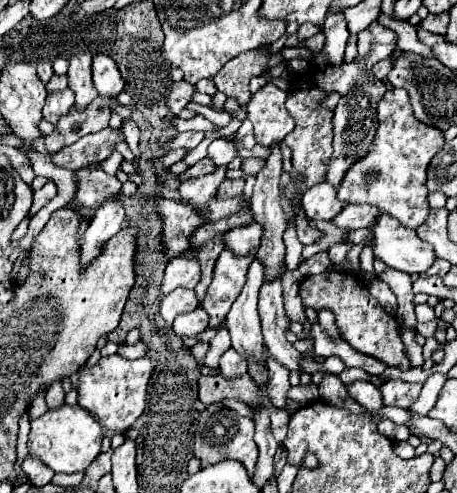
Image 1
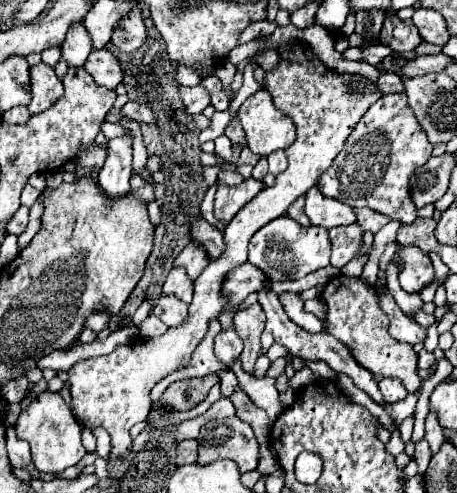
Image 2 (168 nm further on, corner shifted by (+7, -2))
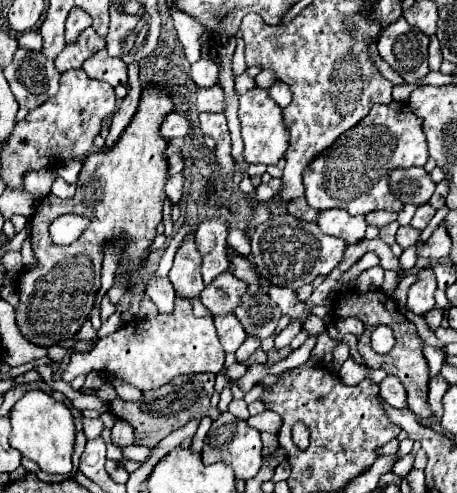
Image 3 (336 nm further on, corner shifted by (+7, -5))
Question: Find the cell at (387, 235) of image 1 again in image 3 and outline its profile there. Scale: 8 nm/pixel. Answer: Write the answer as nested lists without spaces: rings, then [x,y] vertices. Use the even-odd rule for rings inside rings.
[[[424,268],[418,274],[418,282],[408,292],[408,308],[416,316],[424,316],[434,308],[434,292],[436,292],[436,276],[430,268]]]

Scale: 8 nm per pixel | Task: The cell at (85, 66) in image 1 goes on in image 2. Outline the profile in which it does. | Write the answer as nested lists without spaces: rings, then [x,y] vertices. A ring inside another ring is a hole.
[[[76,23],[68,31],[68,35],[62,43],[62,59],[68,63],[68,67],[80,69],[80,67],[84,67],[84,61],[88,59],[92,49],[94,47],[92,47],[92,41],[88,37],[88,31],[84,29],[82,23]]]

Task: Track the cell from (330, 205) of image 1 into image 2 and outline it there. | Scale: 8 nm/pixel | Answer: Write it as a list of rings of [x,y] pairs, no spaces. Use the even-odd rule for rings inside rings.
[[[312,187],[306,193],[306,205],[304,205],[304,213],[308,215],[312,225],[320,225],[320,227],[336,227],[336,225],[350,225],[356,221],[352,209],[348,205],[344,205],[342,201],[324,197],[320,193],[320,189]]]

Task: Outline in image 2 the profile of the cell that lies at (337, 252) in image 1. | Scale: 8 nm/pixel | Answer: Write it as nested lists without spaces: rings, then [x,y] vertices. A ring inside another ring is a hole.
[[[288,215],[278,217],[276,221],[270,221],[262,229],[254,233],[250,239],[250,257],[248,261],[252,265],[258,265],[270,281],[290,281],[300,279],[320,267],[326,267],[330,263],[330,241],[324,227],[308,227],[302,229],[294,219]]]

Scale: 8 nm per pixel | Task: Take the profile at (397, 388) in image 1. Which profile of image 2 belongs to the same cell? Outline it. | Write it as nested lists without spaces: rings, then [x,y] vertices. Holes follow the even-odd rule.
[[[382,379],[378,383],[378,387],[380,387],[386,403],[396,403],[396,401],[400,401],[400,399],[404,399],[408,395],[406,387],[398,379]]]

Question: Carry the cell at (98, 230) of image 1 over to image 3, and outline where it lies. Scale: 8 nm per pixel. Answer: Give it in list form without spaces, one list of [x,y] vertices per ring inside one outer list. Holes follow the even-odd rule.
[[[138,62],[128,66],[128,94],[122,100],[122,104],[118,106],[118,110],[112,116],[112,124],[110,124],[110,134],[106,138],[106,146],[112,148],[116,144],[116,140],[120,138],[120,134],[126,130],[126,126],[130,124],[136,108],[138,108],[138,100],[140,100],[140,92],[142,92],[142,84],[138,80]]]

